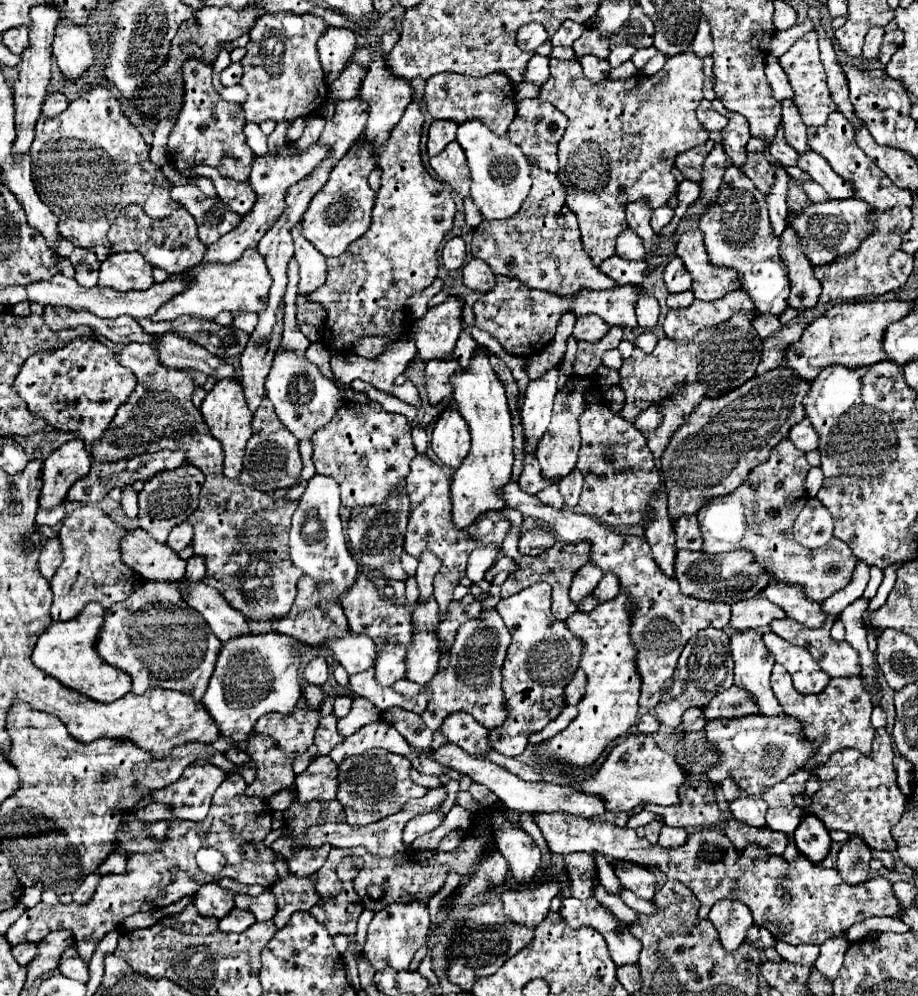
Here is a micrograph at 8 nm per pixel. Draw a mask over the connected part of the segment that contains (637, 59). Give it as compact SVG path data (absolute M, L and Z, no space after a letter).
M651 46L651 48L645 48L645 50L641 50L641 52L637 52L637 54L633 56L633 64L641 70L641 68L643 68L655 54L657 54L657 50L655 50L653 46Z

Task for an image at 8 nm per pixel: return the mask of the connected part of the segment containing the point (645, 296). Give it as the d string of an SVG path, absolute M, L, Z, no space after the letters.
M637 284L637 288L641 290L639 300L635 304L637 322L641 328L653 328L657 324L657 318L659 318L659 302L641 284Z

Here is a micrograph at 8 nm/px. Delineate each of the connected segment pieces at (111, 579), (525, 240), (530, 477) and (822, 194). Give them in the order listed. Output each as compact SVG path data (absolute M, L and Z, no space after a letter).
M95 504L79 506L77 510L73 510L71 516L67 516L61 532L58 533L65 558L51 580L51 590L55 594L51 616L55 622L67 622L77 618L89 602L99 602L107 610L115 602L127 600L137 588L143 586L145 580L141 580L141 576L125 566L125 562L121 560L119 544L125 534L125 528L119 526Z
M539 166L531 168L533 188L521 212L509 220L492 220L481 223L473 233L471 253L485 260L497 276L517 276L525 286L569 296L583 288L611 290L617 282L605 276L593 262L579 240L577 216L565 204L567 190L557 174Z
M525 456L525 468L523 468L523 474L519 478L519 488L527 494L537 494L541 488L547 488L549 484L553 484L553 480L545 480L541 476L537 458L535 456Z
M799 180L799 184L803 184L803 188L807 190L807 194L809 194L809 198L811 198L813 202L827 202L827 200L829 200L827 192L825 192L821 186L817 186L817 182L801 182L801 180Z

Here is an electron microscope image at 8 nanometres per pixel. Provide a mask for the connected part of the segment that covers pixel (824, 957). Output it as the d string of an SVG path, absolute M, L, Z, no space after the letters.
M845 932L835 938L825 940L825 944L821 944L821 952L815 962L815 968L829 980L835 980L835 976L843 964L843 956L845 956L847 948L849 948L849 940L847 940Z

